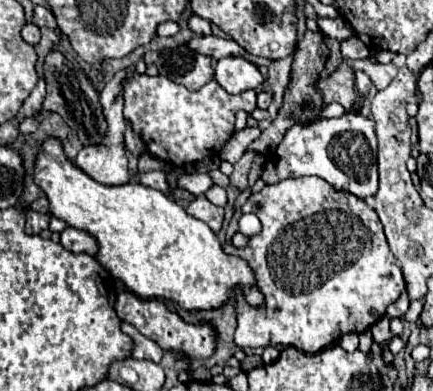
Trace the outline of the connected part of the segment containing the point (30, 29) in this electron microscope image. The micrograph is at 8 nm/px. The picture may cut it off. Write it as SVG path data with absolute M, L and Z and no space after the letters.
M25 23L21 35L23 35L23 39L25 39L27 43L35 45L35 43L39 43L39 39L41 39L41 29L39 29L35 23Z

